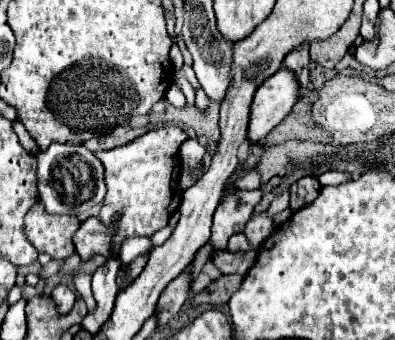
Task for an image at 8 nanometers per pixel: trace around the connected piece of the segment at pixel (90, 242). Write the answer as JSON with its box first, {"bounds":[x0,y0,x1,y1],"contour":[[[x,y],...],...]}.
{"bounds":[73,218,115,260],"contour":[[[89,218],[73,236],[75,252],[81,256],[81,260],[89,260],[93,254],[115,258],[115,254],[111,252],[111,236],[113,230],[109,226],[105,226],[99,218]]]}

